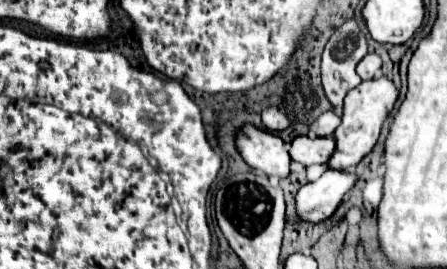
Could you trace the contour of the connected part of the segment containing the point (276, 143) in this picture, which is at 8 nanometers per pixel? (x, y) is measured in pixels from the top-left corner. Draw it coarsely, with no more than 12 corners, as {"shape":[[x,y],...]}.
{"shape":[[244,125],[236,147],[252,169],[280,179],[292,159],[278,135]]}

